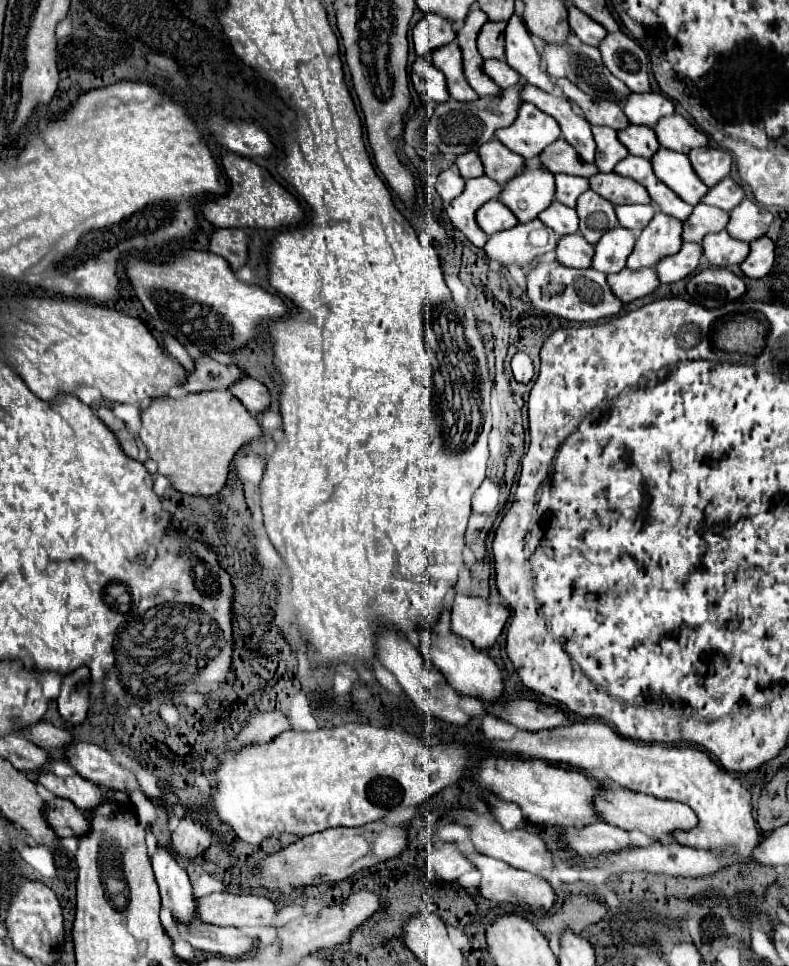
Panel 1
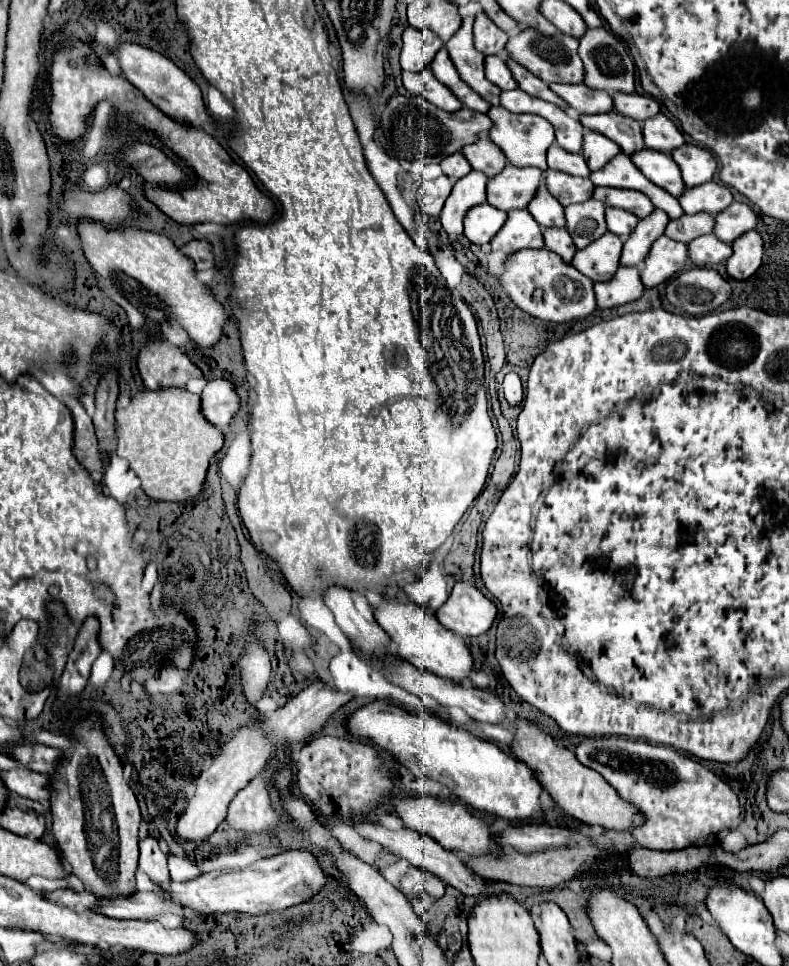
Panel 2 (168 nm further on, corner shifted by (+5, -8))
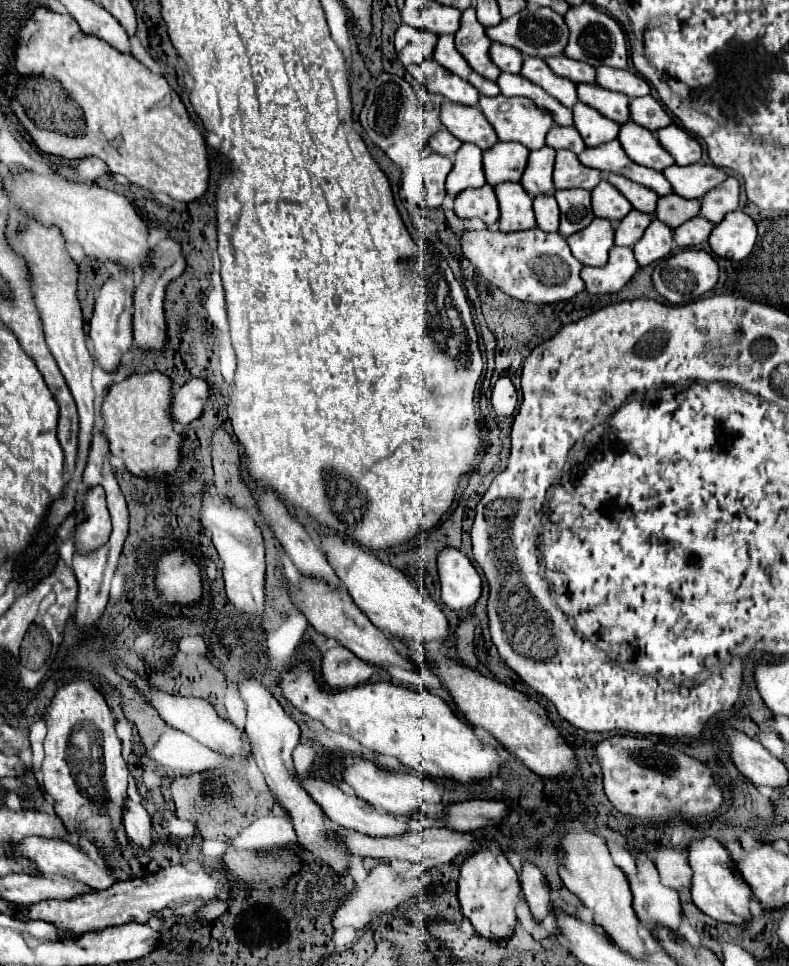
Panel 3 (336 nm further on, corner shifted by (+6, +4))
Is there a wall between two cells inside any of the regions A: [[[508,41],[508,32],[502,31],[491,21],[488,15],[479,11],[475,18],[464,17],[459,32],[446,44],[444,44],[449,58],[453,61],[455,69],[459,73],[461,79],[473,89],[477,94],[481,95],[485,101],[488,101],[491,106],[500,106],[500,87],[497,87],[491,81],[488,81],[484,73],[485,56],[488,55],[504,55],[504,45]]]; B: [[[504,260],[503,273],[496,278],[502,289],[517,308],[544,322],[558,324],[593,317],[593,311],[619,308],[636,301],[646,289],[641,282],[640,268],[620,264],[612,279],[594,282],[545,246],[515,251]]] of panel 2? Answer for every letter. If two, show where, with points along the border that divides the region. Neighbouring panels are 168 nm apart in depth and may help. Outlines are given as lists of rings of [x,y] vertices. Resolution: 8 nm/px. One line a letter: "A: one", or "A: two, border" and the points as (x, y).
A: two, border (474, 18), (473, 43), (480, 52), (486, 55)
B: two, border (594, 282), (592, 289), (598, 309)

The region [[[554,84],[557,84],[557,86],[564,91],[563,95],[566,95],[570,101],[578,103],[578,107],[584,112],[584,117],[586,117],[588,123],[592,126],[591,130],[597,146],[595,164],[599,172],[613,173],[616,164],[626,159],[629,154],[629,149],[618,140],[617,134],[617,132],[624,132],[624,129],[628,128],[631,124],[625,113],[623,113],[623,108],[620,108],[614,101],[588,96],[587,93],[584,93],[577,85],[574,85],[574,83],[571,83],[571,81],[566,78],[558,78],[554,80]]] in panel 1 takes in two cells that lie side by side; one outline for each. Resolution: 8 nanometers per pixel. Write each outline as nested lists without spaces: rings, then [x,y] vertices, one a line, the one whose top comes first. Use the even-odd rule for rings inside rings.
[[[558,78],[554,80],[554,84],[564,91],[563,95],[566,95],[570,101],[578,103],[590,126],[607,126],[616,132],[624,132],[624,129],[630,126],[631,123],[623,113],[623,108],[614,101],[588,96],[566,78]]]
[[[592,126],[596,143],[595,164],[601,173],[613,173],[616,164],[626,159],[629,149],[618,140],[618,134],[607,126]]]

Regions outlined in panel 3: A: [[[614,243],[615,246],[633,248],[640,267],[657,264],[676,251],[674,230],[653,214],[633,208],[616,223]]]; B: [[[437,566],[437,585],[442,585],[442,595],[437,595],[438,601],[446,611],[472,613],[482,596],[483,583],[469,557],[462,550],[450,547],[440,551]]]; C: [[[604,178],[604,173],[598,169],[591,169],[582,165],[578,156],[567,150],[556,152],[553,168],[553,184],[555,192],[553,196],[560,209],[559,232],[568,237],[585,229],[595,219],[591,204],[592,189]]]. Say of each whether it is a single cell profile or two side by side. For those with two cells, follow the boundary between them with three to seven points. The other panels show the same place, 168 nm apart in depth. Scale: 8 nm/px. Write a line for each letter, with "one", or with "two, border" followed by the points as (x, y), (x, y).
A: two, border (655, 218), (642, 232), (641, 237), (633, 247)
B: one
C: two, border (555, 190), (578, 187), (585, 188), (590, 192)

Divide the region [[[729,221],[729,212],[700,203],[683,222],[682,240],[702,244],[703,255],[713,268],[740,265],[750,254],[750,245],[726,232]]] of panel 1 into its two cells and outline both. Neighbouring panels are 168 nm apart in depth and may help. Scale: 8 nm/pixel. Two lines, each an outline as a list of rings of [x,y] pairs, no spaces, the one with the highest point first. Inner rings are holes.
[[[700,203],[694,206],[692,214],[683,222],[682,240],[701,244],[707,235],[725,230],[729,221],[729,212]]]
[[[726,230],[711,233],[702,240],[703,255],[713,268],[740,265],[750,254],[750,245],[733,239]]]

